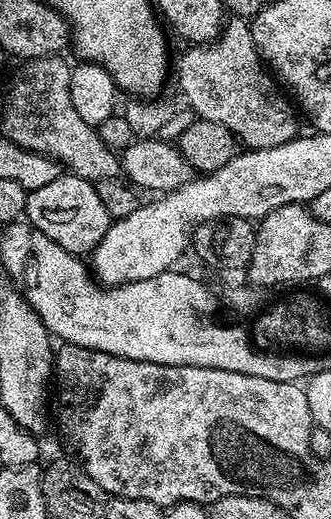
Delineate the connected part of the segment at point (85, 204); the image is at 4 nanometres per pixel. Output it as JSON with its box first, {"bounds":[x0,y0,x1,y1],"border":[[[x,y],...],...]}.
{"bounds":[24,173,111,257],"border":[[[68,173],[26,194],[24,218],[39,233],[51,237],[55,245],[63,245],[67,253],[78,257],[88,256],[97,248],[111,222],[107,209],[103,209],[103,201],[99,201],[96,186],[88,179]]]}

